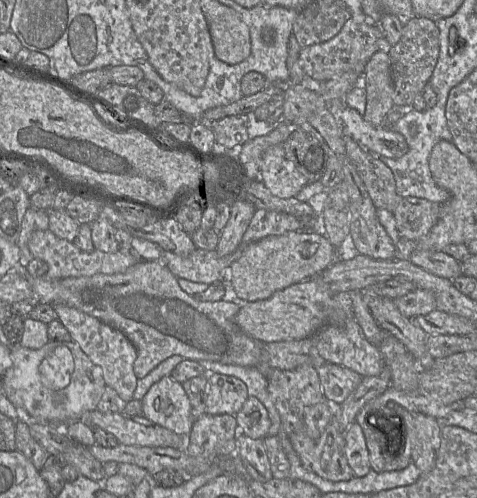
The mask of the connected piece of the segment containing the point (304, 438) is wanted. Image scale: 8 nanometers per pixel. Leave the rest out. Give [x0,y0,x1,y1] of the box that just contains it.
[289,416,354,482]

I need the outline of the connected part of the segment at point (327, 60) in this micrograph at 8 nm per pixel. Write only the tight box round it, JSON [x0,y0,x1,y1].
[298,16,384,83]

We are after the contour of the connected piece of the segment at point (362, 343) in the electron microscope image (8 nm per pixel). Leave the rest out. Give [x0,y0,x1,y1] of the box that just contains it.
[310,318,385,377]

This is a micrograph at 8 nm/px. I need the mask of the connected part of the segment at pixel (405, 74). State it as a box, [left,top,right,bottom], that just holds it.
[388,17,439,105]

